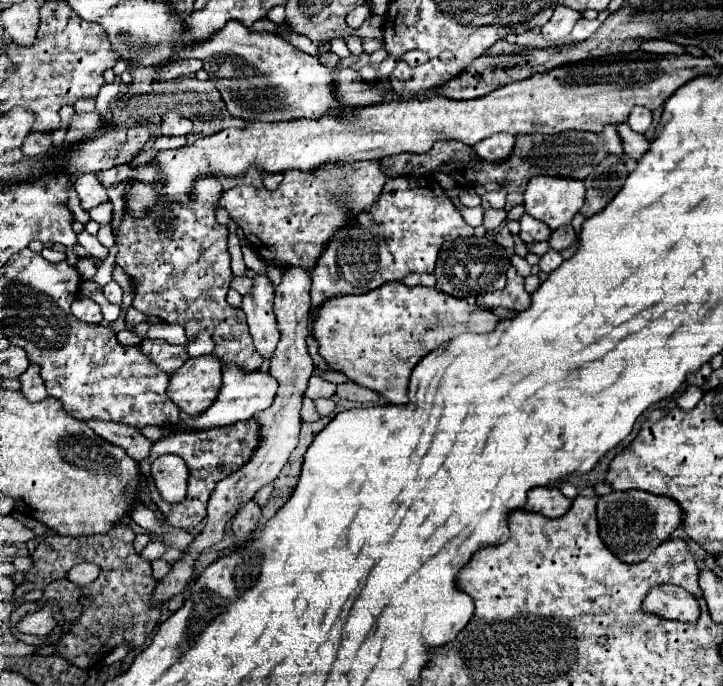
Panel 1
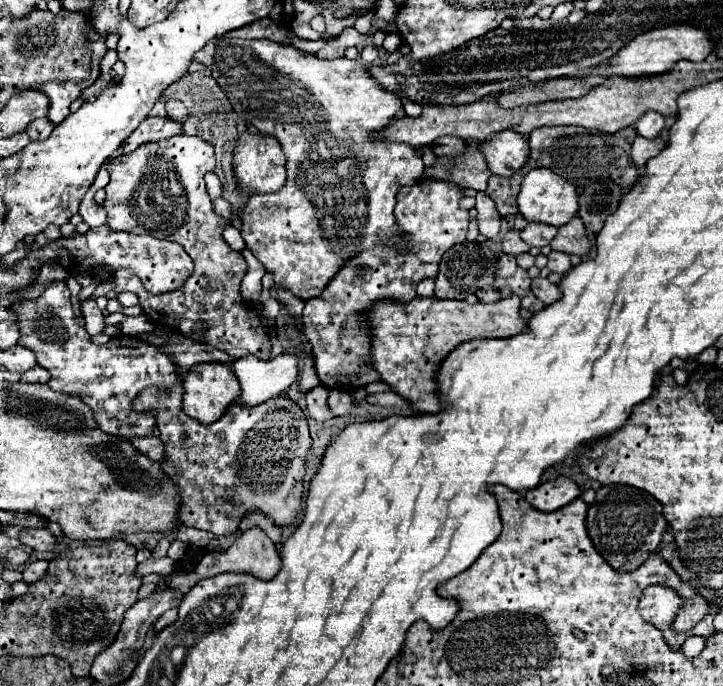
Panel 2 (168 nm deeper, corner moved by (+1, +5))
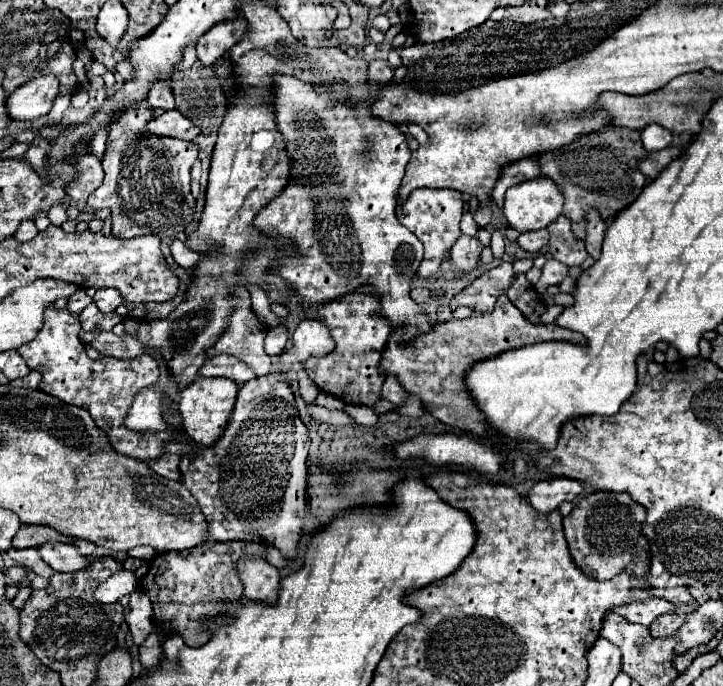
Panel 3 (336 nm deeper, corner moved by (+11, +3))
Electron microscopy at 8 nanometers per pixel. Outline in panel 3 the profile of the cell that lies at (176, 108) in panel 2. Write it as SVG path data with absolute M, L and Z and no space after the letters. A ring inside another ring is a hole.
M155 83L155 85L153 85L153 91L149 91L147 99L149 99L149 103L151 103L155 109L163 109L163 111L175 109L171 87L165 85L165 83Z

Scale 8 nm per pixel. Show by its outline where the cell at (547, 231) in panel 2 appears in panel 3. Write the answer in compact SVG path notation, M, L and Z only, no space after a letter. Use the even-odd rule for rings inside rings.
M539 229L539 231L531 231L531 233L521 233L517 243L521 245L521 249L525 249L529 253L537 253L537 251L541 251L543 245L549 243L549 231Z

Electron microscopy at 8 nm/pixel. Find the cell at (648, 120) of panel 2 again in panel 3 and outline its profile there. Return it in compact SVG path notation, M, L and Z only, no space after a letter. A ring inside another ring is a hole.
M653 123L653 125L647 125L641 131L641 141L643 141L643 147L647 151L661 151L661 149L669 147L673 137L671 137L671 133L665 127L659 127L659 125Z

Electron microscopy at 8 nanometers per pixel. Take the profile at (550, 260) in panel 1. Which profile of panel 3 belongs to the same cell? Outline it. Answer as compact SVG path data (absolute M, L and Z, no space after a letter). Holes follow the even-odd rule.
M549 259L543 267L543 275L541 275L539 283L535 285L535 289L543 295L549 285L559 285L567 277L567 271L569 271L569 267L565 267L563 263L559 263L557 259Z

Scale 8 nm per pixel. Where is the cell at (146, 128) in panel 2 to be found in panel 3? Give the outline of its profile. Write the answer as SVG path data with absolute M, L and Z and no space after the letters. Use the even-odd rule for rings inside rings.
M177 109L165 111L157 119L153 119L147 131L161 137L173 137L173 139L183 139L183 141L193 141L201 133L201 129Z

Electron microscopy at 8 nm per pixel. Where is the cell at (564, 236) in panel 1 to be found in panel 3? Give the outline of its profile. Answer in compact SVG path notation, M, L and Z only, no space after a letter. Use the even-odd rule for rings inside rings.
M559 215L549 227L549 233L551 233L551 239L549 239L549 245L551 245L551 255L565 263L567 267L575 267L575 265L581 265L585 259L587 259L587 251L585 251L585 243L579 241L573 233L571 233L571 223L565 215Z

